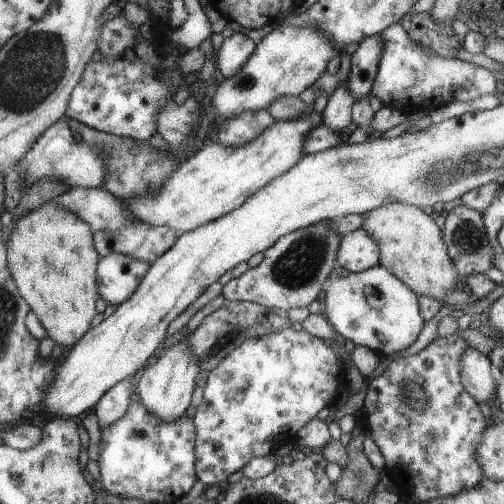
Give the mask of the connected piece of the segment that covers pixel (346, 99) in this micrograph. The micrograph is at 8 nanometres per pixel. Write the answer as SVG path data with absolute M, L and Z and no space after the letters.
M341 81L336 89L328 96L323 108L321 124L337 132L348 132L352 126L350 118L350 106L352 105L351 93L345 81Z

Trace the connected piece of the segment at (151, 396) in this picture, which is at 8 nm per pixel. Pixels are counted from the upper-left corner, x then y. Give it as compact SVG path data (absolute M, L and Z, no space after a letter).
M188 335L178 344L160 350L157 354L159 358L153 365L145 365L143 374L135 386L135 392L147 412L164 423L173 423L181 415L185 415L185 410L189 408L189 397L195 387L195 376L200 370L191 354Z

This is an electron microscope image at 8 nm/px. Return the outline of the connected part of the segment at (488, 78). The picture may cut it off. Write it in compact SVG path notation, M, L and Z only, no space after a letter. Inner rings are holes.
M399 23L387 25L380 35L382 51L370 94L379 98L383 106L412 114L433 109L440 105L438 102L465 103L479 98L479 95L495 94L497 80L489 70L459 59L437 56L413 42ZM452 86L456 86L455 91L451 90Z

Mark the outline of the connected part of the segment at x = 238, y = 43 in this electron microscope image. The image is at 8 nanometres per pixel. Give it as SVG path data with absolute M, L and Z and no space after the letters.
M232 33L229 38L220 39L219 48L214 52L214 64L227 78L237 74L243 63L253 52L255 44L243 33Z

